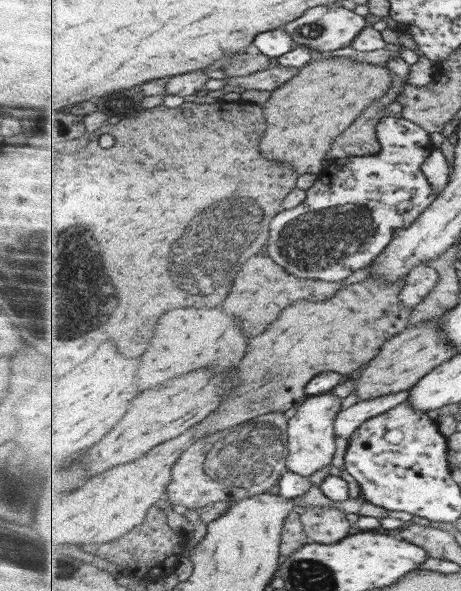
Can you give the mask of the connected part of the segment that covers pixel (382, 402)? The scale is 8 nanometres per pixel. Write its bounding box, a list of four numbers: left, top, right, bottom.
[335,389,411,441]

